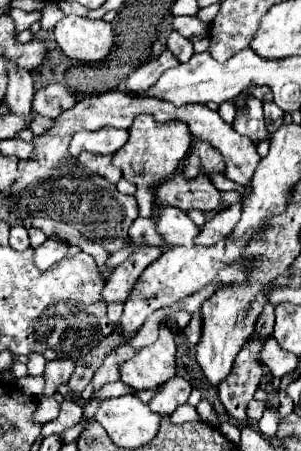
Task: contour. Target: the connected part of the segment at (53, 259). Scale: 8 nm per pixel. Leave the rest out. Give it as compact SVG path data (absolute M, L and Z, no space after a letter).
M46 239L40 247L34 249L34 265L44 271L48 267L52 267L54 263L62 261L66 255L66 247L60 247L60 243L52 243L52 239Z

